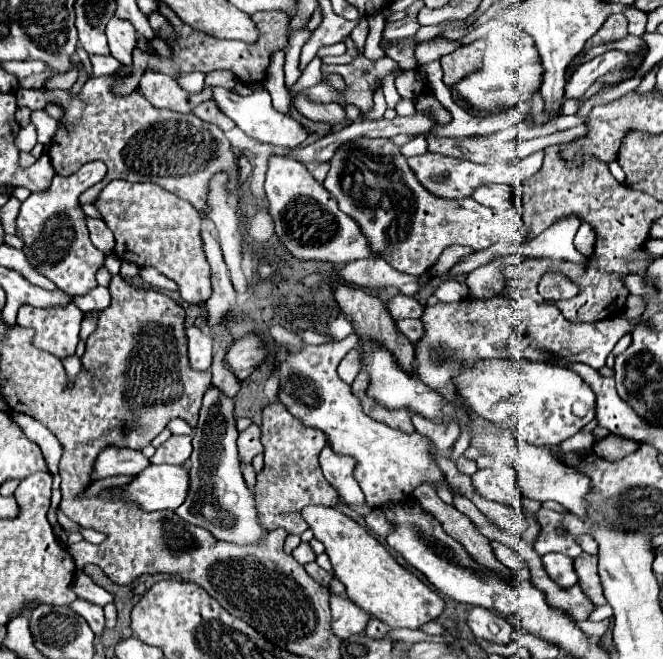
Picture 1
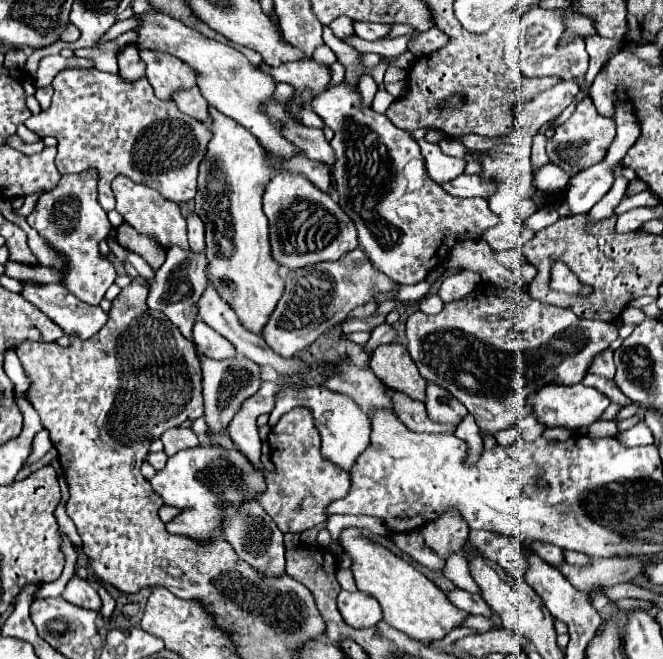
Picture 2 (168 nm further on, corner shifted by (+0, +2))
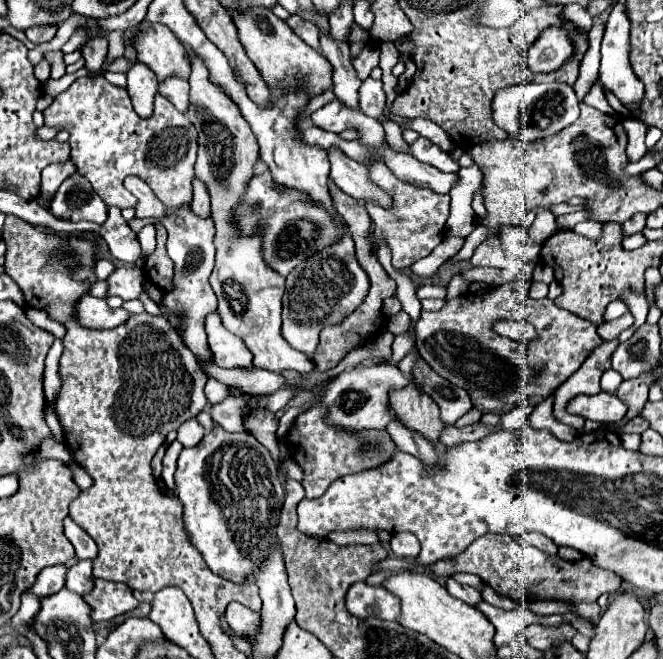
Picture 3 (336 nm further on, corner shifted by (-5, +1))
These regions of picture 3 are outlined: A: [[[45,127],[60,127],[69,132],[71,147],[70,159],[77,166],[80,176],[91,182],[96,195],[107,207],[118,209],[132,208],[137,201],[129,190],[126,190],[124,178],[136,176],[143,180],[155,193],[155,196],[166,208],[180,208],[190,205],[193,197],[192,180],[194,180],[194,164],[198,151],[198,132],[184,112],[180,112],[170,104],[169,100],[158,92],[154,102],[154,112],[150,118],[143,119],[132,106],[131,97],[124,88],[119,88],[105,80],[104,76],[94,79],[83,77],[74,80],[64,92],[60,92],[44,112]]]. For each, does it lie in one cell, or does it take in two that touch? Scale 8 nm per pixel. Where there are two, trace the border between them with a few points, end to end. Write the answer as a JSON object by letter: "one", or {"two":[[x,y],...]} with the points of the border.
{"A":"one"}

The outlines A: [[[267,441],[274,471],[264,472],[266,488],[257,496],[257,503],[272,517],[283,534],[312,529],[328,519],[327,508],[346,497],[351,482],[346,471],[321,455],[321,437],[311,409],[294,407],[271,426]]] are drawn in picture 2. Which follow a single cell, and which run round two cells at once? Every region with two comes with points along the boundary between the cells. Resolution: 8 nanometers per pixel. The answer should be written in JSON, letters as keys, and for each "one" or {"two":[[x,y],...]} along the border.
{"A":"one"}

